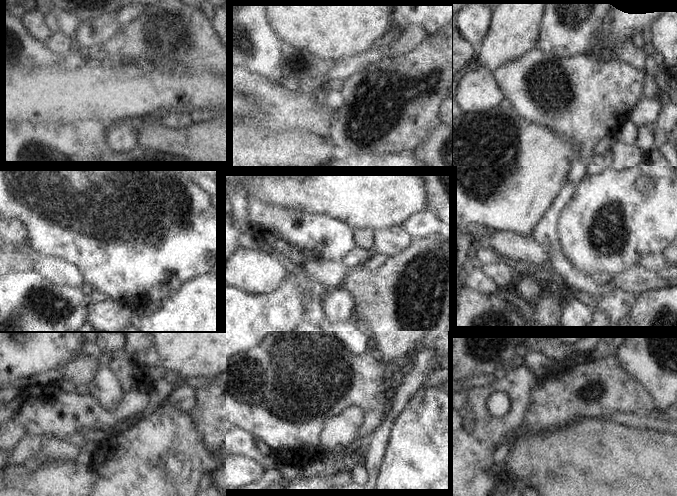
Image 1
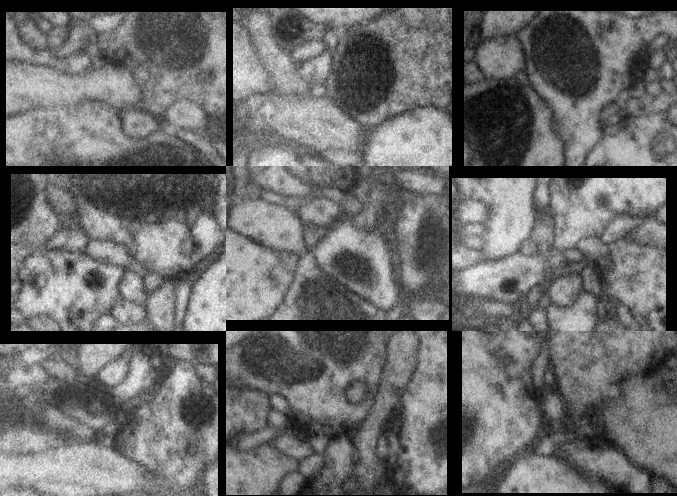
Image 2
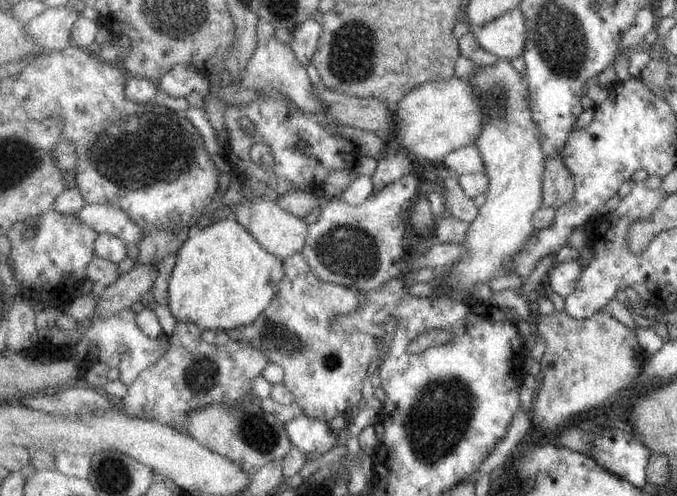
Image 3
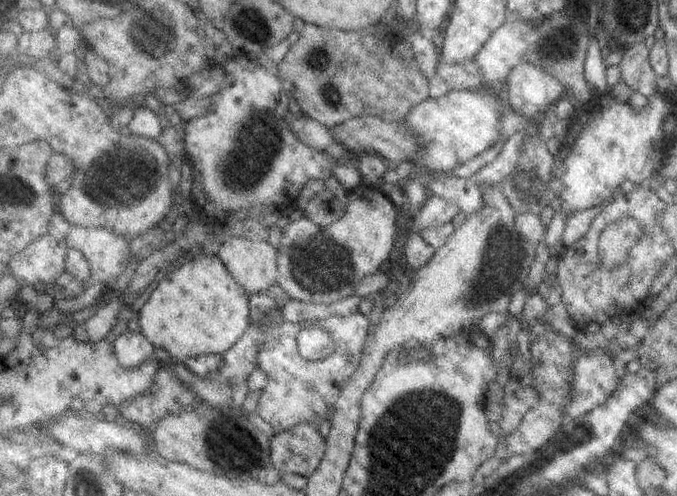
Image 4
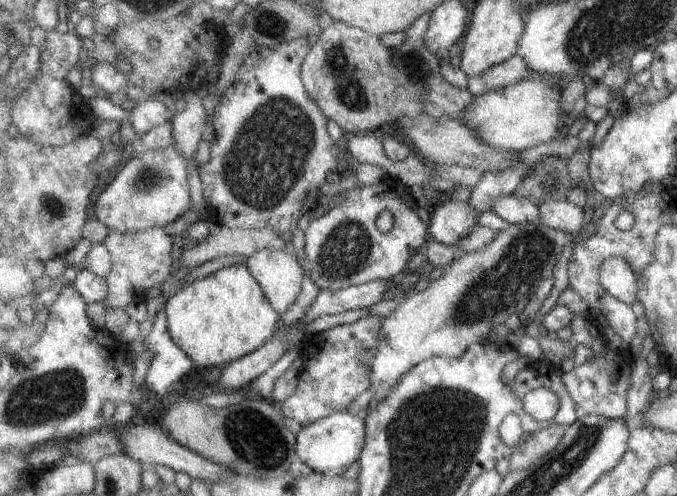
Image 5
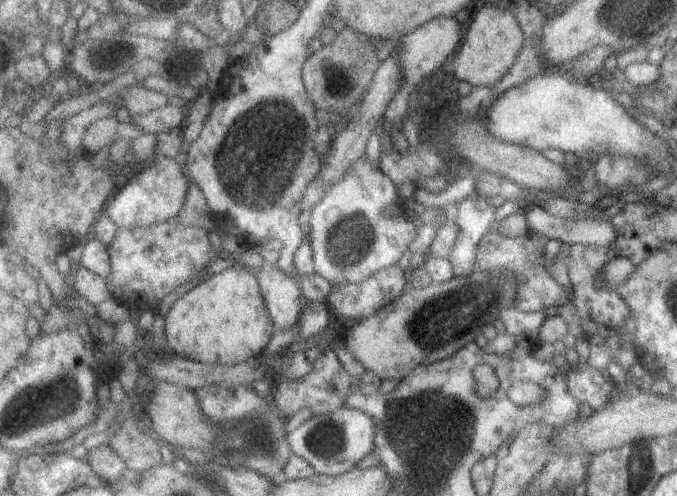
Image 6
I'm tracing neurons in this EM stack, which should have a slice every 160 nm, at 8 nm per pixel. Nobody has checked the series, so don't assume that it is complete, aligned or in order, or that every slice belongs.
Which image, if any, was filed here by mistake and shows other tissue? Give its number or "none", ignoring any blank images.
none

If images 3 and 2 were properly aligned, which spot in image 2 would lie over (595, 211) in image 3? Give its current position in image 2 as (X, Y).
(585, 237)

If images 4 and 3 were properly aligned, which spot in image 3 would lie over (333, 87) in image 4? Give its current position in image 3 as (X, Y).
(358, 66)

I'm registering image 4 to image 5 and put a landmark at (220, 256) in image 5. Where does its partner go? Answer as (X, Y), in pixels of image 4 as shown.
(194, 255)

